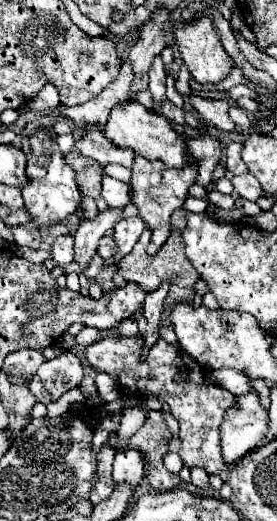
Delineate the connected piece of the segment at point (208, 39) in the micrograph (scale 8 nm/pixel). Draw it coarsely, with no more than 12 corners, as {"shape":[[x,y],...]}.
{"shape":[[210,18],[174,24],[182,60],[198,84],[228,78],[226,54]]}

